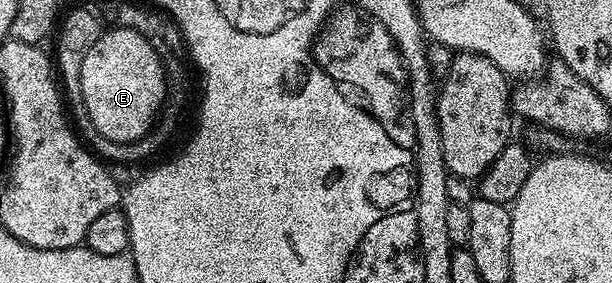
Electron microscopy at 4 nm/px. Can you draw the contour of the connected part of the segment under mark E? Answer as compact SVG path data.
M108 27L81 62L81 98L93 126L113 143L133 143L152 131L167 97L158 51L135 28Z

